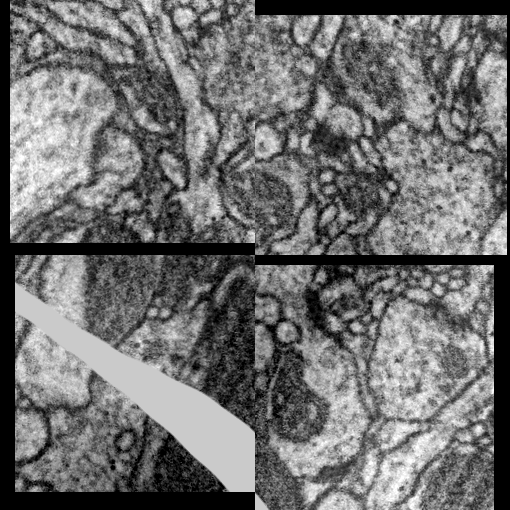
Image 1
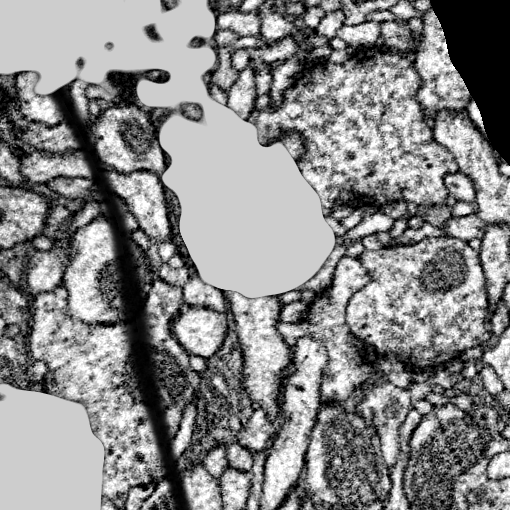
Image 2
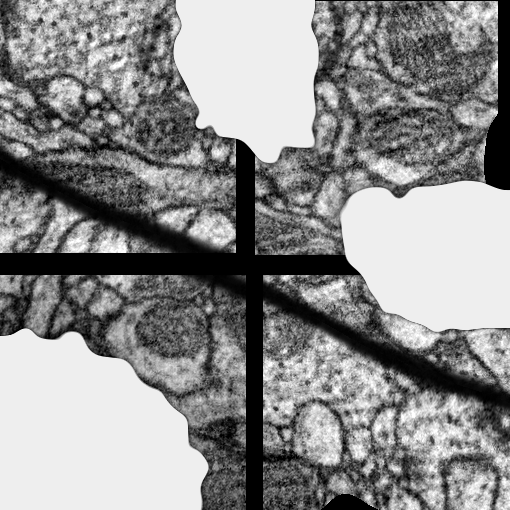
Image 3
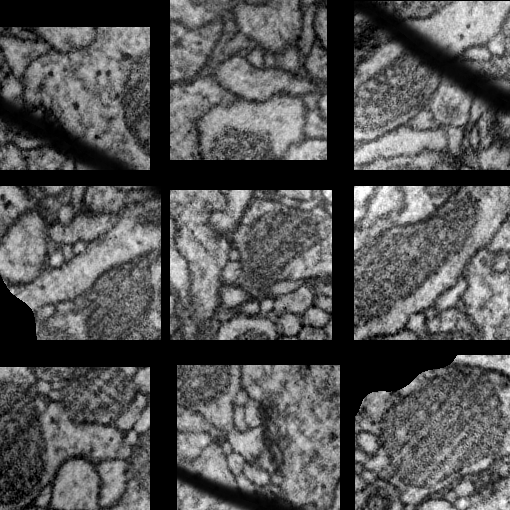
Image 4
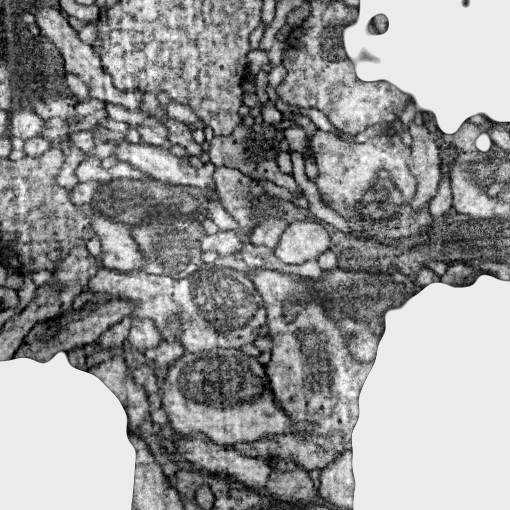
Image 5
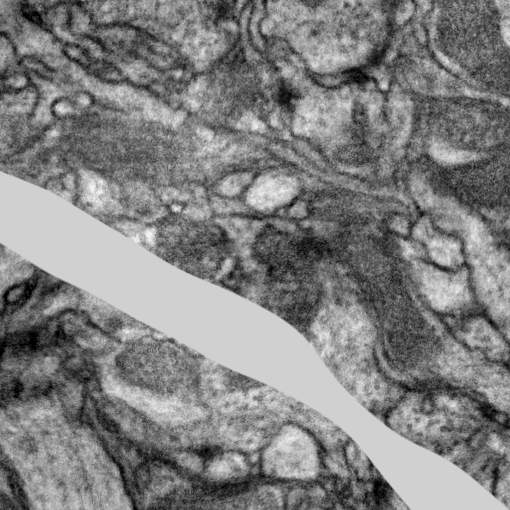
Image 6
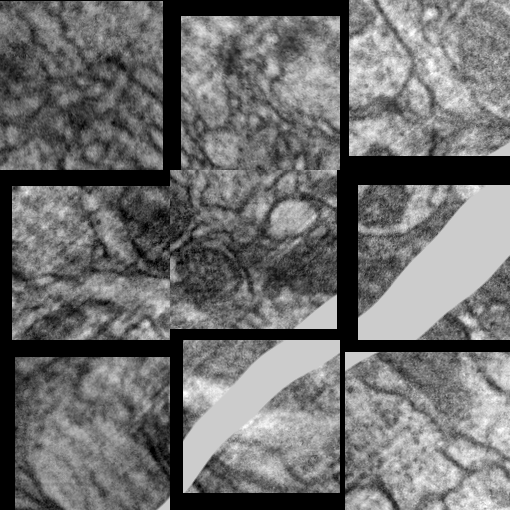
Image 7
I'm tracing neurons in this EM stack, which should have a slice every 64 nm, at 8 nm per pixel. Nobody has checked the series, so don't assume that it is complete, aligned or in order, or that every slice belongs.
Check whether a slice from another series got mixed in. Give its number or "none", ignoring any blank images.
none

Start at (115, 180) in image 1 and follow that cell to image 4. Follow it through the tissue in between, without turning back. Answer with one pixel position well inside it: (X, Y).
(276, 22)

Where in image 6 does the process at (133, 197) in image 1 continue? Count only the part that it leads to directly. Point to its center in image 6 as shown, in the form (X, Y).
(77, 365)

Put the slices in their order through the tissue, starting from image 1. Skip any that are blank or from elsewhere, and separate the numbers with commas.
1, 7, 5, 6, 3, 2, 4

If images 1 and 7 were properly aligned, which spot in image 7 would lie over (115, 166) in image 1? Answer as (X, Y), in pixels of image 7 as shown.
(119, 370)

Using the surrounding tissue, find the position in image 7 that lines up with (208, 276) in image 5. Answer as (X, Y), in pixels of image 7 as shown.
(194, 252)

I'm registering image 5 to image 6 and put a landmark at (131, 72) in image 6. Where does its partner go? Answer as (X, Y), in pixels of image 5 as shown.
(152, 136)

